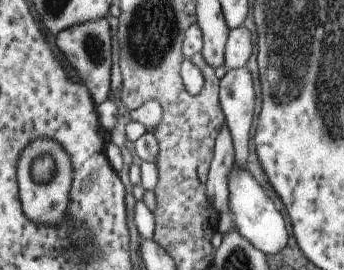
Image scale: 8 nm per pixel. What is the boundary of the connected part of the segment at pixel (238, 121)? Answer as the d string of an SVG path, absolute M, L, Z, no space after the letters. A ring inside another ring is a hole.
M246 67L228 69L219 79L219 105L233 144L233 166L244 169L254 116L254 88Z

